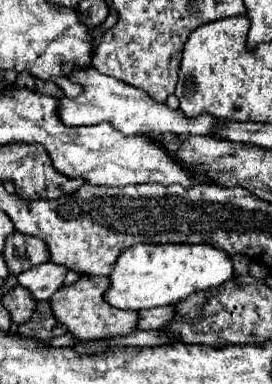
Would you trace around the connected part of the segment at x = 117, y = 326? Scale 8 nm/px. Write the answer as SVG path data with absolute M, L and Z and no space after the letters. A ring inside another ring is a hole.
M82 275L76 283L64 285L50 299L50 307L52 307L56 321L62 323L80 341L108 339L108 337L128 335L128 333L136 331L138 313L122 311L122 309L108 305L102 297L104 289L108 289L108 277L92 277L92 275Z

